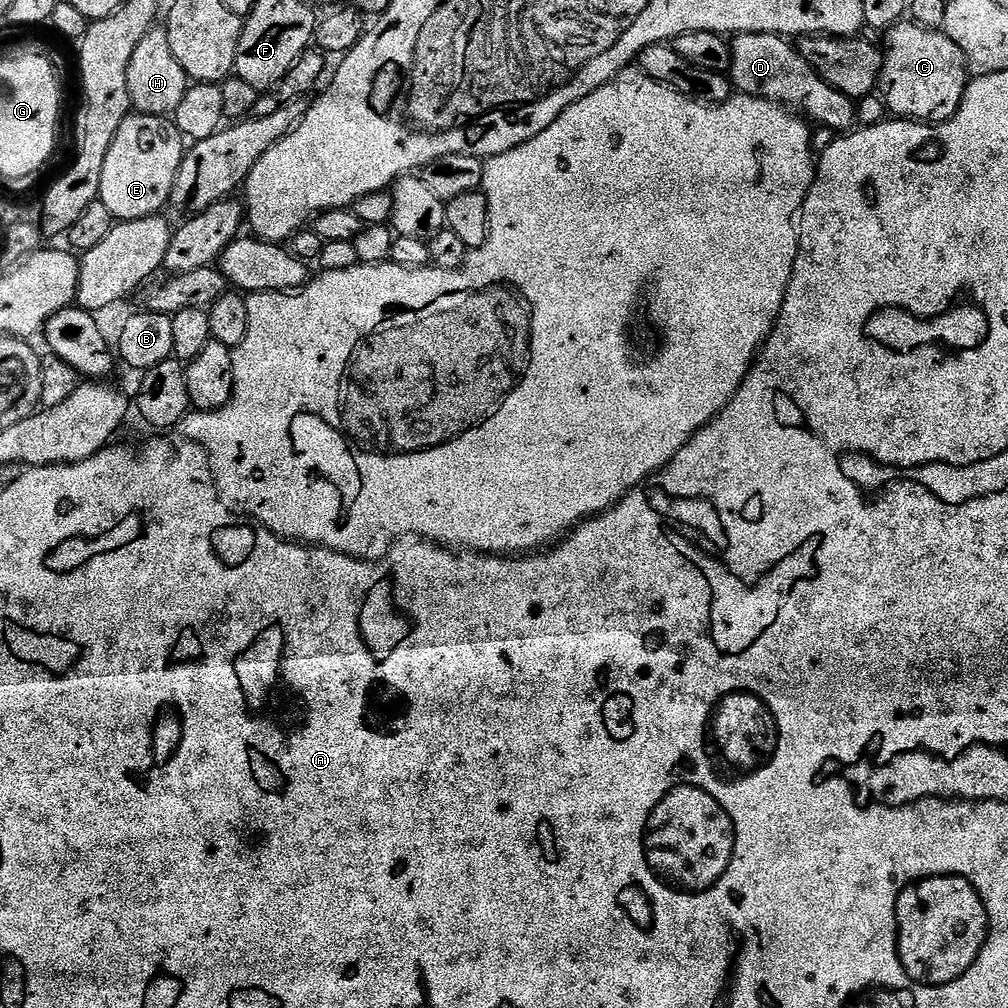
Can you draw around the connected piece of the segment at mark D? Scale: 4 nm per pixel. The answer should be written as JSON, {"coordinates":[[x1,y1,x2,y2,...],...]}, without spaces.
{"coordinates":[[742,32,731,41,731,46,730,79,737,93,760,96,775,104,783,104,785,108,795,110,807,118,813,125,833,128,836,134,851,129,857,123,857,105,854,100,828,85,811,68,791,39,765,32]]}

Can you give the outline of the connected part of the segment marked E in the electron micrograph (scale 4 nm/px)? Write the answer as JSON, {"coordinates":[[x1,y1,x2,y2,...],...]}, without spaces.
{"coordinates":[[129,114,110,142,98,199,110,210,113,221,137,220,163,213,186,155,186,138,166,116]]}

